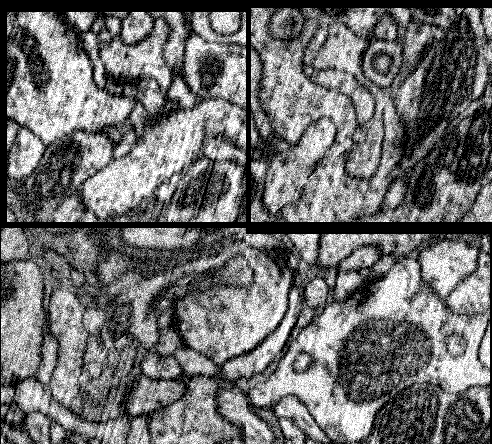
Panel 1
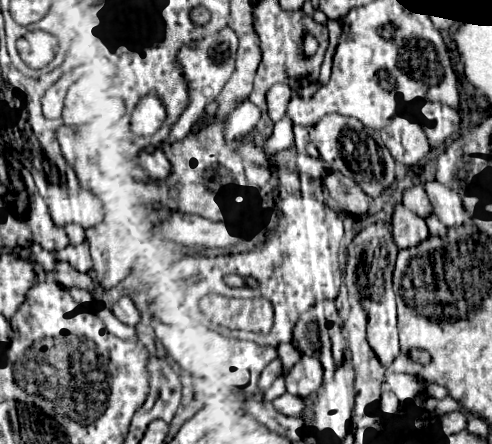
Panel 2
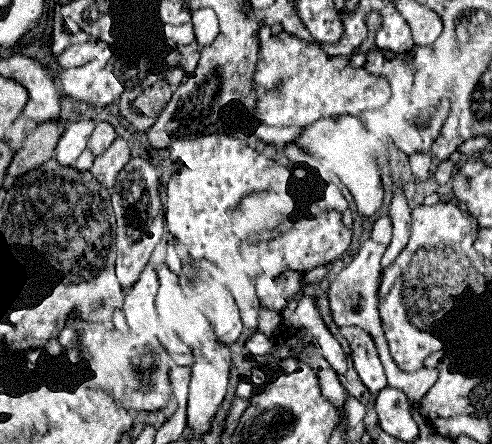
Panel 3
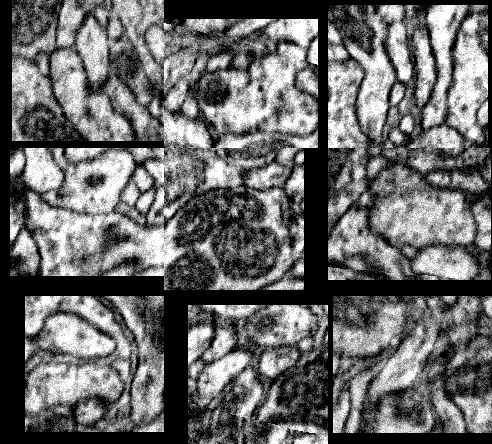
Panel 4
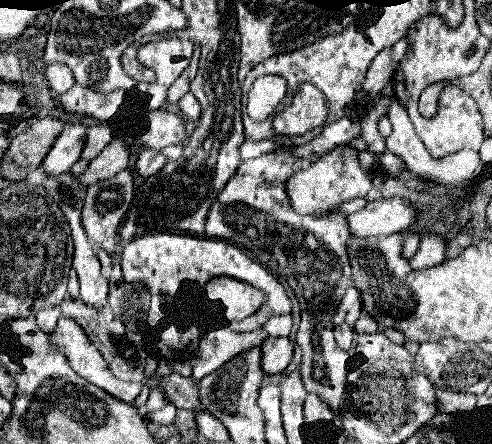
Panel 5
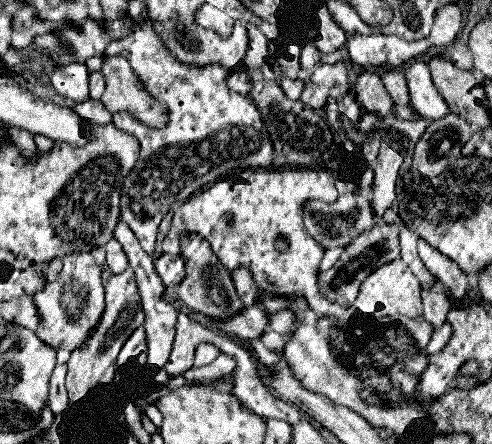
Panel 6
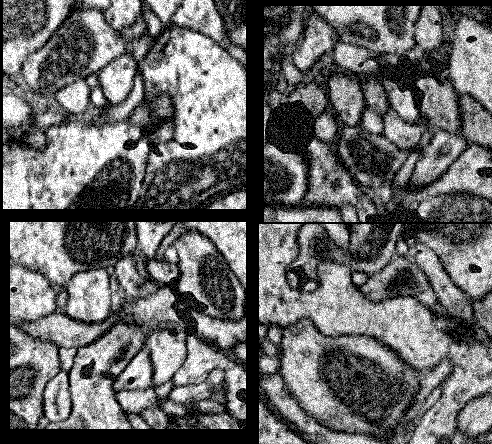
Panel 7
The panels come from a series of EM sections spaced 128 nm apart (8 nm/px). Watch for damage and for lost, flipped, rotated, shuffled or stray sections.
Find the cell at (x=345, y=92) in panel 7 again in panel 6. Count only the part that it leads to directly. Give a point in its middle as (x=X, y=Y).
(x=370, y=95)

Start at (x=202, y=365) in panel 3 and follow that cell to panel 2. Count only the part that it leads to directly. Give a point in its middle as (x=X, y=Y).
(x=334, y=404)

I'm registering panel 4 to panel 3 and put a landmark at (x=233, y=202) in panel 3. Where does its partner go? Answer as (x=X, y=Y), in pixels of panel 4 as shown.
(x=41, y=317)

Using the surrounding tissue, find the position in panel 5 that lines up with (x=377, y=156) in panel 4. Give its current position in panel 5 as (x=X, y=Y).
(x=259, y=126)

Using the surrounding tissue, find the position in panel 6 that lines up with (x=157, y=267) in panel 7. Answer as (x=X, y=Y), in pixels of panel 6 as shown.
(x=148, y=253)

